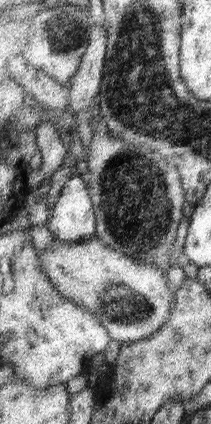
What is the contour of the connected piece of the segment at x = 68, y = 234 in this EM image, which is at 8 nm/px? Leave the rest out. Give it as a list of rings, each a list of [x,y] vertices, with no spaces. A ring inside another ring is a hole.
[[[73,168],[70,179],[53,203],[46,226],[54,239],[63,242],[96,238],[97,217],[93,199],[76,169]]]

